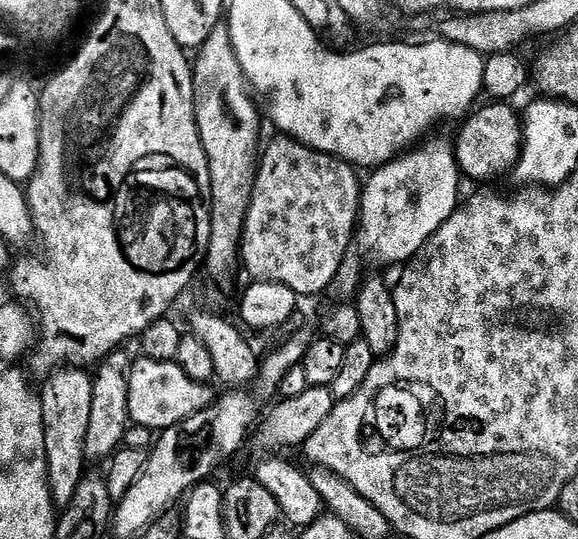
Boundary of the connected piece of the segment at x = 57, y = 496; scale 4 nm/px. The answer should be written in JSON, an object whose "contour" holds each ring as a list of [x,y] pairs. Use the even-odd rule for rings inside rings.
{"contour":[[[60,367],[55,370],[56,373],[48,383],[48,387],[42,391],[42,400],[44,403],[44,430],[46,431],[46,459],[48,460],[48,486],[52,489],[52,500],[57,506],[65,507],[74,499],[75,492],[78,491],[79,483],[86,476],[86,458],[84,448],[86,447],[86,431],[90,427],[90,407],[94,403],[94,387],[92,386],[94,377],[91,372],[85,371],[80,367]]]}

